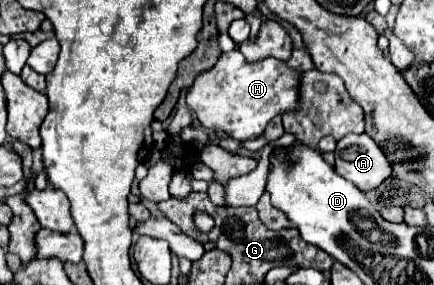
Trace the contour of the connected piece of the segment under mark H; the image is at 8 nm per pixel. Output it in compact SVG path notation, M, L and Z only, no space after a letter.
M229 51L229 53L221 53L219 61L209 71L203 71L199 79L193 81L193 85L187 89L185 101L207 131L213 131L213 129L225 131L227 135L231 135L237 141L259 139L275 115L295 109L297 99L299 99L299 77L301 77L301 73L291 71L285 65L285 61L263 59L259 63L247 63L239 51Z

